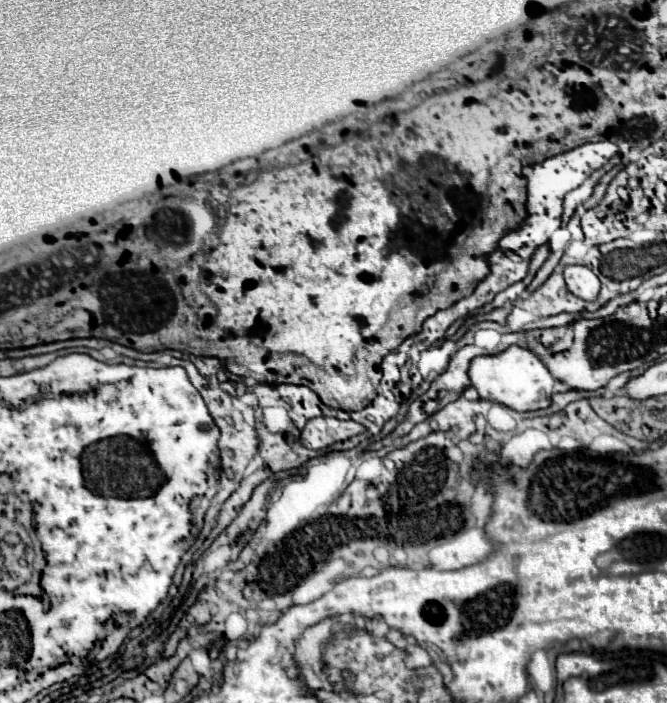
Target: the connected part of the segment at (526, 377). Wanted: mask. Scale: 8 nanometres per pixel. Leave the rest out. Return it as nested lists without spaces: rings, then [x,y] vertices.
[[[510,346],[494,356],[474,358],[470,364],[470,380],[480,398],[500,402],[518,412],[548,408],[552,404],[552,388],[556,384],[556,378],[550,374],[546,364],[534,356],[534,352],[520,346]]]

